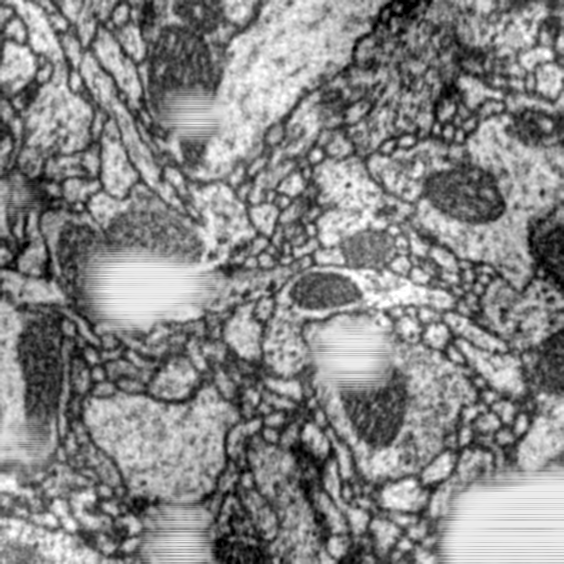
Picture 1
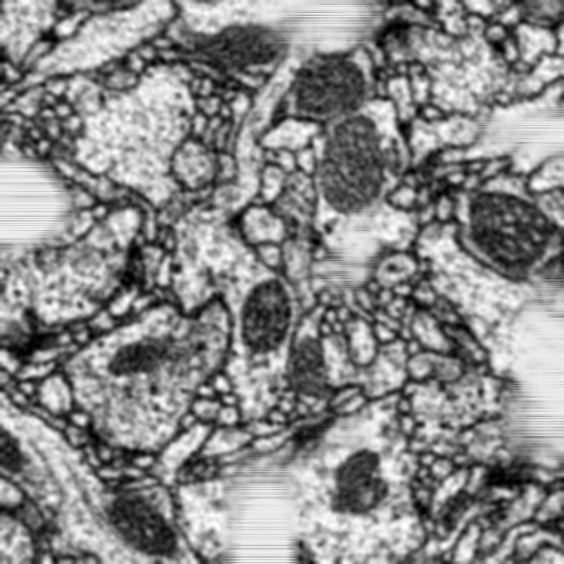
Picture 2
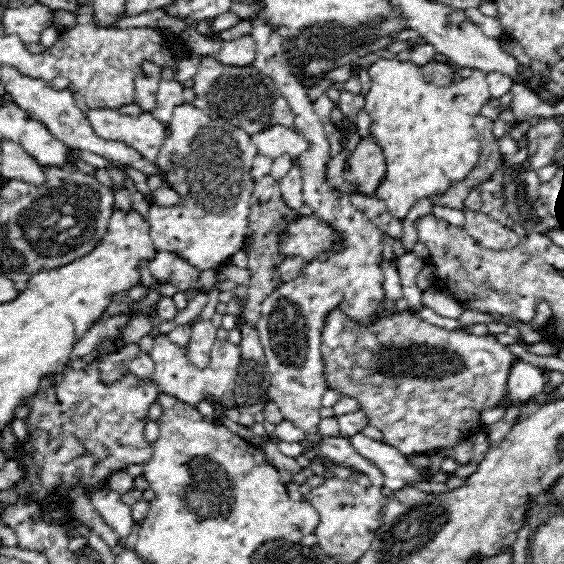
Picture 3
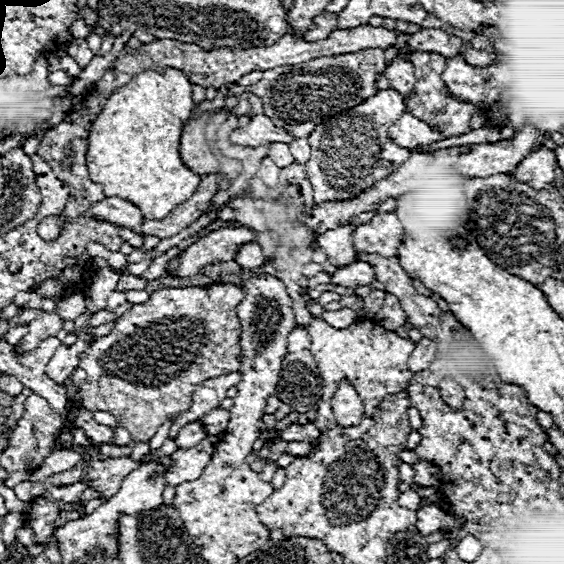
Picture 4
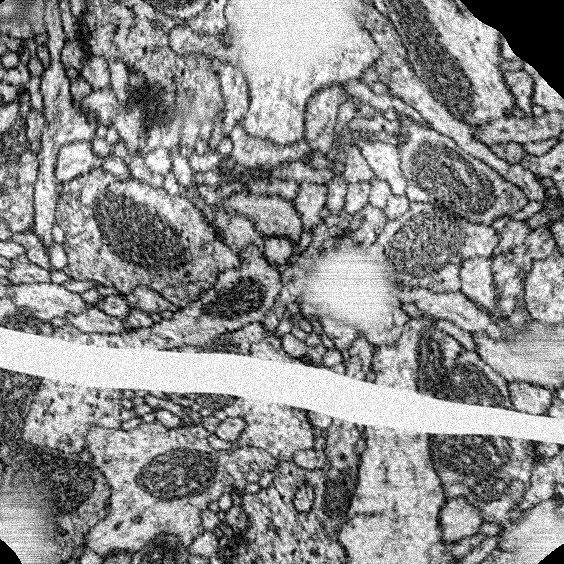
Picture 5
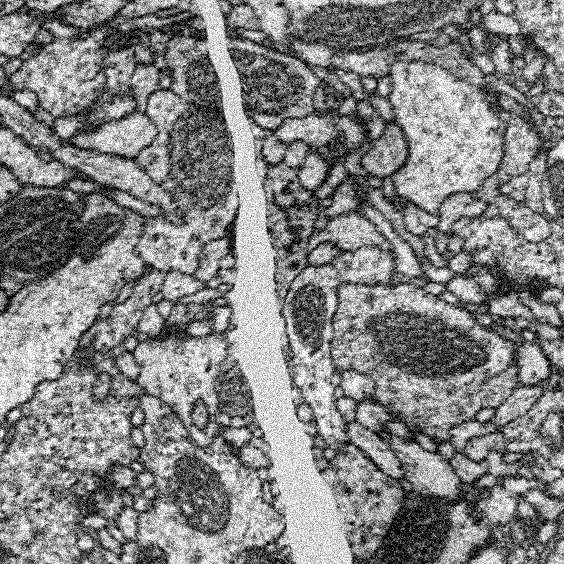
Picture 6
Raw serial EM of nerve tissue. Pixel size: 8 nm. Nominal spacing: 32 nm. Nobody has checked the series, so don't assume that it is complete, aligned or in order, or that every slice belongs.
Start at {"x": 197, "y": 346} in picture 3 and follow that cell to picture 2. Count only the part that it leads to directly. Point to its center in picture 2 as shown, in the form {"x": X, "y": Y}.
{"x": 363, "y": 343}

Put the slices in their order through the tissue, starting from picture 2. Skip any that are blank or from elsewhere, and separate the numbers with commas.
2, 3, 1, 6, 5, 4

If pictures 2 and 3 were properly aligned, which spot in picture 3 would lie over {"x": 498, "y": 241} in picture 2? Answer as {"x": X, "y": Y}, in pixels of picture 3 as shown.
{"x": 72, "y": 233}

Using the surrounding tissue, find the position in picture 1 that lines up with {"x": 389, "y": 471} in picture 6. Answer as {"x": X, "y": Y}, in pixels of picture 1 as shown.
{"x": 499, "y": 342}

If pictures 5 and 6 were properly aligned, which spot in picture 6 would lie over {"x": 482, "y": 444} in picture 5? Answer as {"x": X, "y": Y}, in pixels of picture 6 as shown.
{"x": 19, "y": 236}

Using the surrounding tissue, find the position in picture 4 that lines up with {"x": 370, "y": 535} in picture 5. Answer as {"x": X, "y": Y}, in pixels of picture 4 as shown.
{"x": 518, "y": 354}

